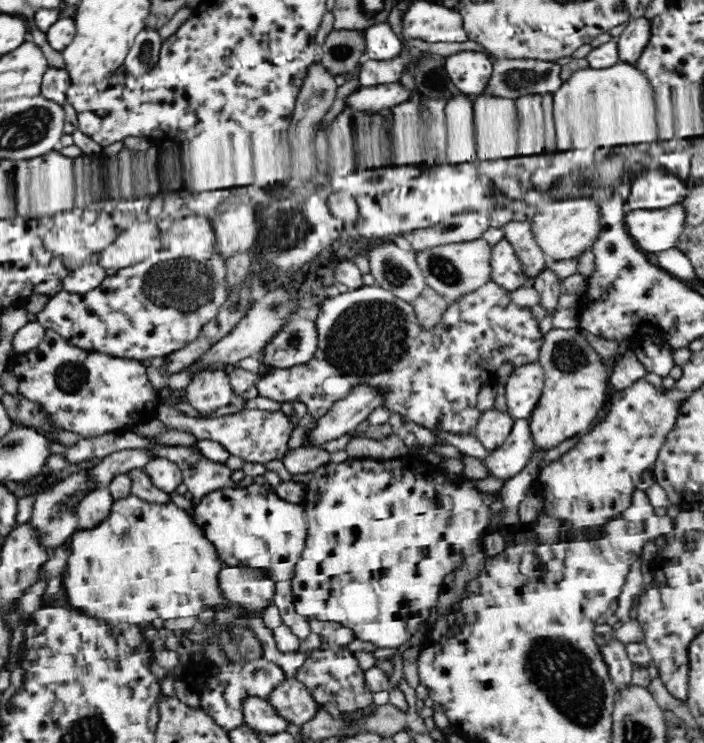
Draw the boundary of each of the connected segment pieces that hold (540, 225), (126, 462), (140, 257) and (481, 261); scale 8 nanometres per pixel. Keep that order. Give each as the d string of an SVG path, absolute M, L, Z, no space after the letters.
M566 198L560 202L546 202L538 206L538 212L532 218L532 233L536 243L546 256L554 260L568 260L580 256L599 240L603 230L602 204L593 198Z
M133 448L116 451L102 458L92 470L89 470L90 479L96 488L108 487L115 476L132 469L142 469L150 460L154 460L154 455L148 449Z
M157 219L134 222L128 230L117 234L114 244L102 250L100 266L120 270L144 262L155 250L160 250L160 245L161 230L158 229Z
M474 239L434 246L434 248L416 252L416 261L426 284L440 295L444 295L446 301L454 302L461 295L475 291L483 284L492 281L491 250L492 247L486 240Z

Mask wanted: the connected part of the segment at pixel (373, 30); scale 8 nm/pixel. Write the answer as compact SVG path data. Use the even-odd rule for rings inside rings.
M388 22L375 24L363 30L365 58L388 60L399 55L404 48L402 40L392 31Z

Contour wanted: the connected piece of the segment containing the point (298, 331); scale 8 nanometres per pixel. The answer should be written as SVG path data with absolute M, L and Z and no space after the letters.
M293 313L282 332L276 334L264 350L263 359L271 368L303 365L312 360L318 344L316 323Z

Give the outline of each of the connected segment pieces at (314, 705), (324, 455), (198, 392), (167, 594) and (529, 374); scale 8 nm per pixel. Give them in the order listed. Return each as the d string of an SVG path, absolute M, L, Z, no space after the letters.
M296 678L285 679L272 691L267 700L289 723L298 726L314 718L320 710L319 704L312 698L308 688Z
M312 445L289 448L282 461L290 474L314 472L319 466L330 462L331 453Z
M224 368L197 372L185 390L186 402L200 413L212 413L221 406L235 402L235 394Z
M132 494L126 498L120 498L113 502L108 518L105 518L98 526L90 528L90 530L75 531L69 540L71 542L72 555L67 561L67 568L65 569L62 580L62 588L68 595L70 605L85 616L104 621L110 626L121 623L139 626L143 622L150 623L156 620L156 618L170 620L170 618L198 617L200 612L204 610L204 606L210 606L210 610L214 610L214 612L220 610L220 606L230 606L230 601L224 597L224 592L222 592L219 584L219 575L224 566L222 560L219 559L216 547L214 547L212 542L208 541L203 530L196 525L195 520L192 520L192 516L185 509L178 508L173 502L148 502Z
M538 361L528 362L513 370L505 384L509 415L514 419L528 419L541 397L544 382L545 374Z

